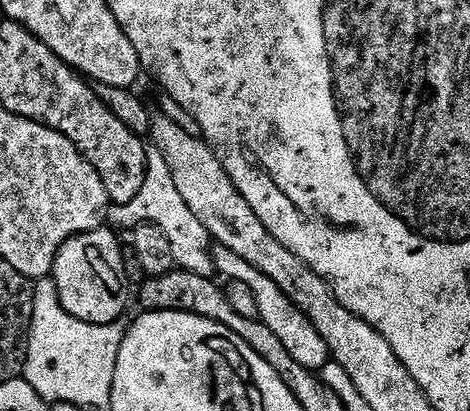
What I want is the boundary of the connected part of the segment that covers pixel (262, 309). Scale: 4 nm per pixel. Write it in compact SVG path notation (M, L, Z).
M214 244L212 250L213 269L221 272L222 278L247 283L247 287L251 287L251 291L255 291L255 300L259 302L260 324L265 324L273 332L273 337L277 340L274 342L280 348L285 349L287 355L291 359L295 359L295 363L299 363L303 368L321 371L331 358L327 343L323 343L323 335L319 335L319 331L315 331L311 319L307 319L307 315L303 315L303 311L299 311L299 307L295 307L295 303L291 303L291 299L287 299L287 295L283 295L283 291L279 291L279 287L275 287L275 283L271 283L271 279L267 279L267 275L263 275L263 271L259 271L259 267L251 267L251 263L247 263L247 259L239 259L239 255L235 255L235 251L222 245Z

